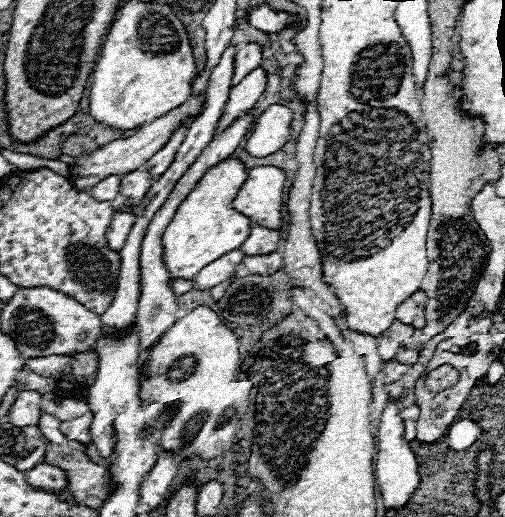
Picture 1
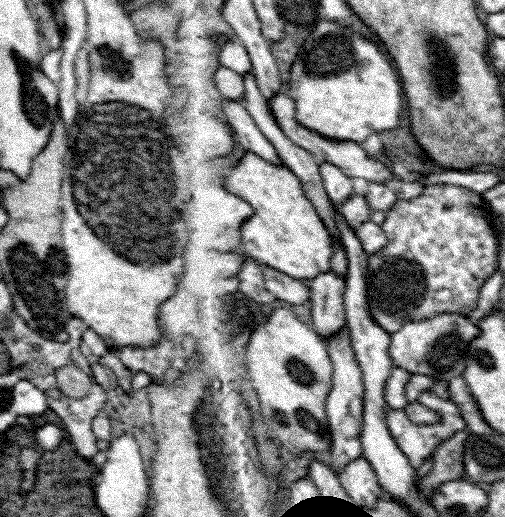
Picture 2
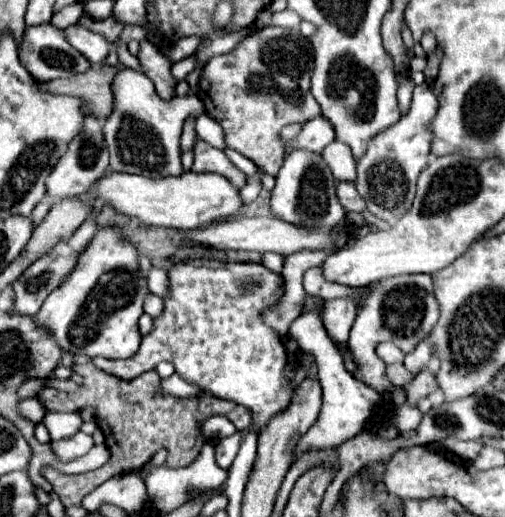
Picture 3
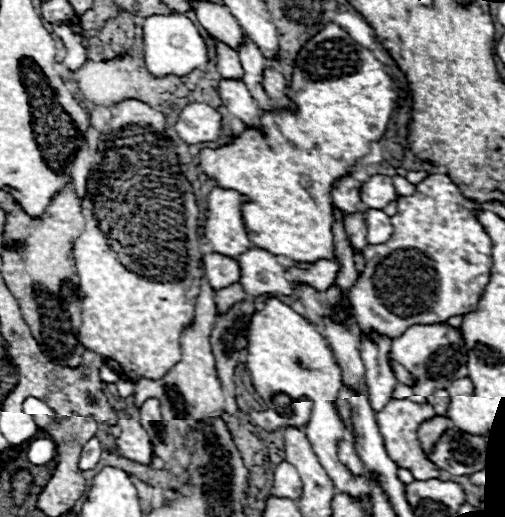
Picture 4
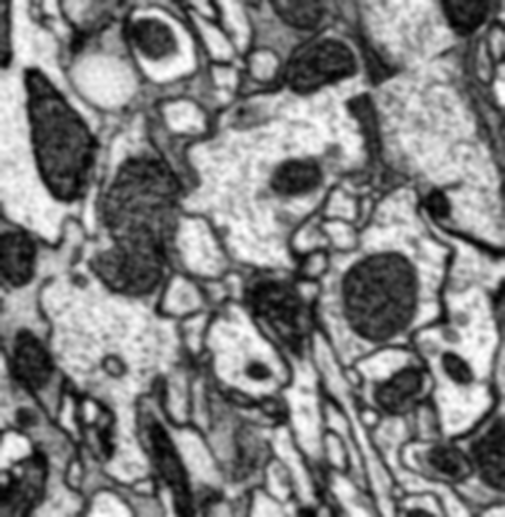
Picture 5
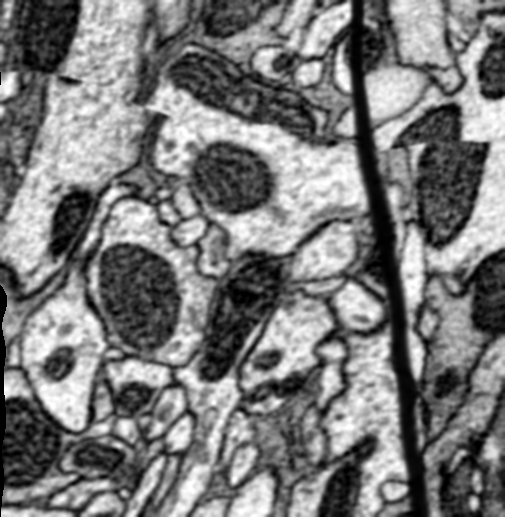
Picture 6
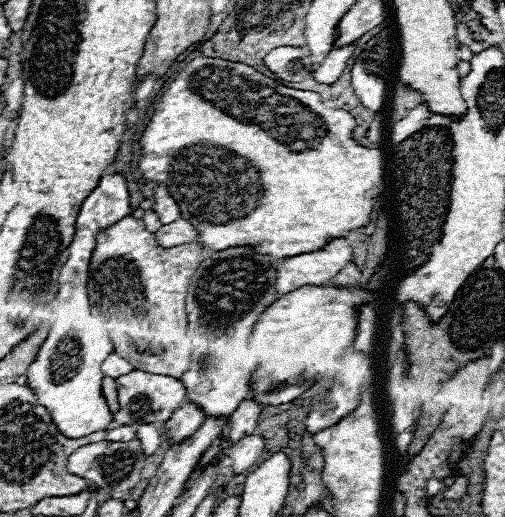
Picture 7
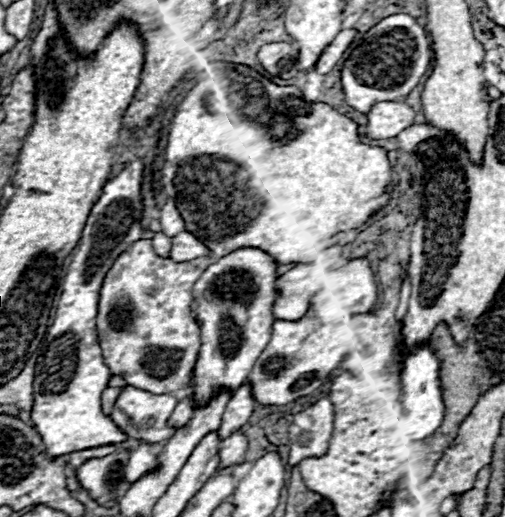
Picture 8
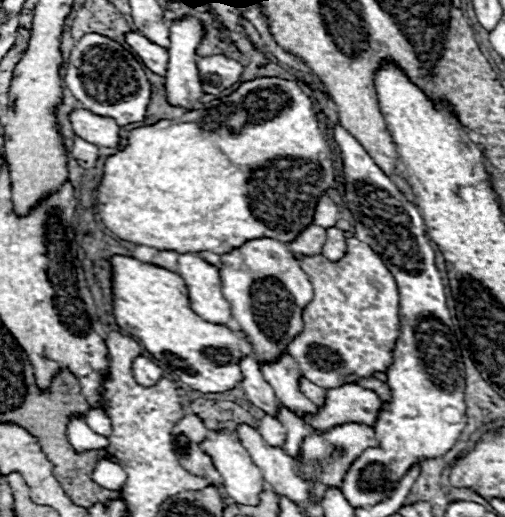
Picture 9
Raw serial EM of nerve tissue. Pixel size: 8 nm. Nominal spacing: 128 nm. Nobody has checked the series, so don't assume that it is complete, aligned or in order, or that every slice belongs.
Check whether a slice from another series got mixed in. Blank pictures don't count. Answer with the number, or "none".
3

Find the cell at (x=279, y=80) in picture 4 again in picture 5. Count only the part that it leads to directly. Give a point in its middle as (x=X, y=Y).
(x=260, y=66)

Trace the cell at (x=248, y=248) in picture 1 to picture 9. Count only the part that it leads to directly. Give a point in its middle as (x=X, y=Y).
(x=146, y=373)

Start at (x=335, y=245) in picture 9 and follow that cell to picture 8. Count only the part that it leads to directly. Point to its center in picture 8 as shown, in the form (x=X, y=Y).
(x=163, y=246)

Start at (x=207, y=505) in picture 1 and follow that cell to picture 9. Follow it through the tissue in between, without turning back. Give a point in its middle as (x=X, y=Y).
(x=274, y=434)

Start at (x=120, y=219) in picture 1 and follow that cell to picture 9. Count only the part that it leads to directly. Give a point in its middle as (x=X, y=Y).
(x=310, y=241)

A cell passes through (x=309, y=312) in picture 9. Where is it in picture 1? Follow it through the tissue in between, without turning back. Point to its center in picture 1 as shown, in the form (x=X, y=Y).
(x=46, y=233)

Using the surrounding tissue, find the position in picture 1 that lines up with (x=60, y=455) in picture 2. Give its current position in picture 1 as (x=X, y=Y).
(x=454, y=462)

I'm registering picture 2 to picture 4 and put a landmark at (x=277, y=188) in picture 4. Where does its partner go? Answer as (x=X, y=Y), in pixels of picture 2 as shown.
(x=267, y=197)

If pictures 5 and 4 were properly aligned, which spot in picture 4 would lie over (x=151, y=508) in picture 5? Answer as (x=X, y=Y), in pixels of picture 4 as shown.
(x=153, y=501)

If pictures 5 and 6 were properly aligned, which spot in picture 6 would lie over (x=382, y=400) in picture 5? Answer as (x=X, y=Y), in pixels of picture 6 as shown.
(x=133, y=393)

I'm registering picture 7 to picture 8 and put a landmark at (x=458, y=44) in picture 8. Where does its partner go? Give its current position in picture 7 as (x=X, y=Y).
(x=437, y=52)

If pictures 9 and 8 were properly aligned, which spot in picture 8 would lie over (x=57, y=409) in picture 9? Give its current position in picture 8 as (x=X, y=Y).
(x=443, y=401)

